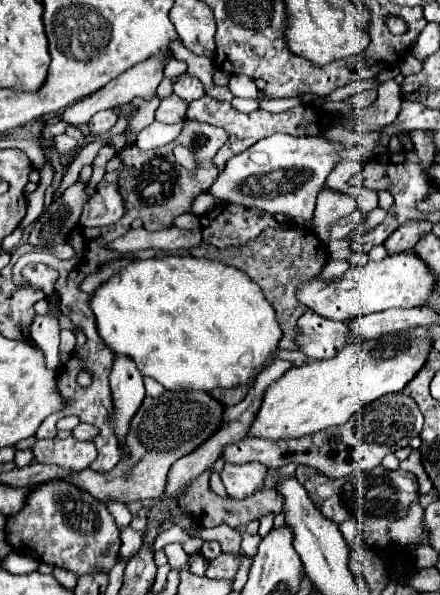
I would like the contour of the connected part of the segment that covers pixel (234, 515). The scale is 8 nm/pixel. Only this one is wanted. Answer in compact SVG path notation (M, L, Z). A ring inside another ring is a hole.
M205 470L197 480L193 480L193 484L185 490L185 496L181 498L181 506L205 528L213 528L219 524L227 524L231 528L243 528L247 522L267 516L267 514L277 514L281 512L281 494L277 496L277 492L273 488L265 488L257 494L253 494L251 498L245 500L235 500L231 496L219 496L211 490L209 486L209 470ZM277 498L279 498L279 508L277 508Z

